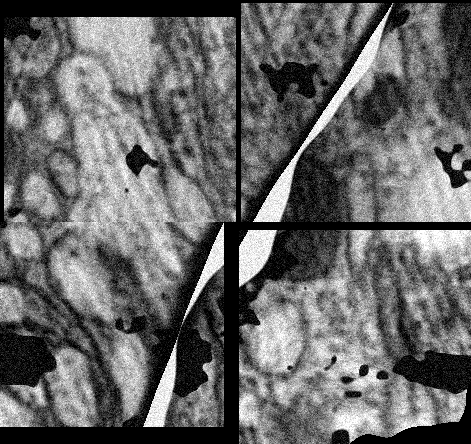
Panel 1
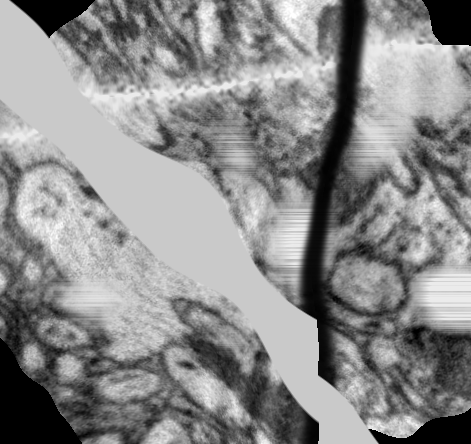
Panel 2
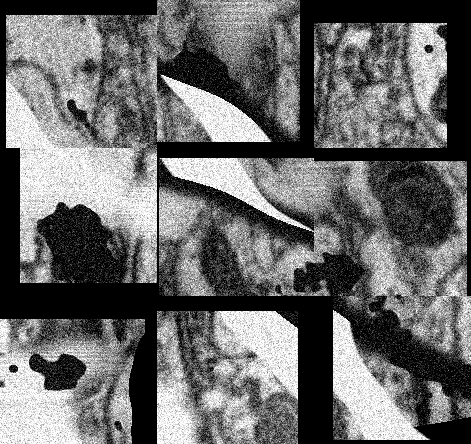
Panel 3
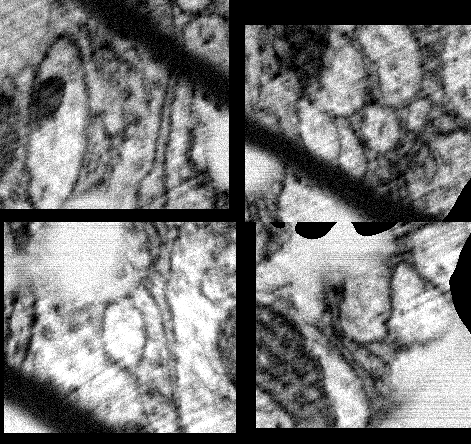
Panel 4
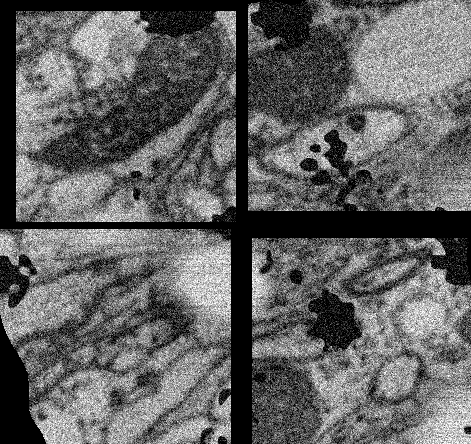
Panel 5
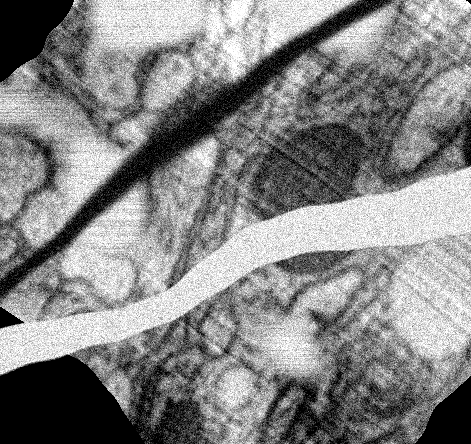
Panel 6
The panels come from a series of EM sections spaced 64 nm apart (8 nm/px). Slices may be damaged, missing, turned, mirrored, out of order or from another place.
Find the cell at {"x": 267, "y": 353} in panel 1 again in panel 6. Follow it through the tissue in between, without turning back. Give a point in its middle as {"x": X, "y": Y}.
{"x": 217, "y": 330}

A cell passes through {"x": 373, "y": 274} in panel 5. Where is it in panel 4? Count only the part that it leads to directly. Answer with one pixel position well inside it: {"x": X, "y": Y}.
{"x": 19, "y": 327}

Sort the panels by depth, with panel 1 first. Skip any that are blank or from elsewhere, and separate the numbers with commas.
1, 2, 3, 4, 5, 6

